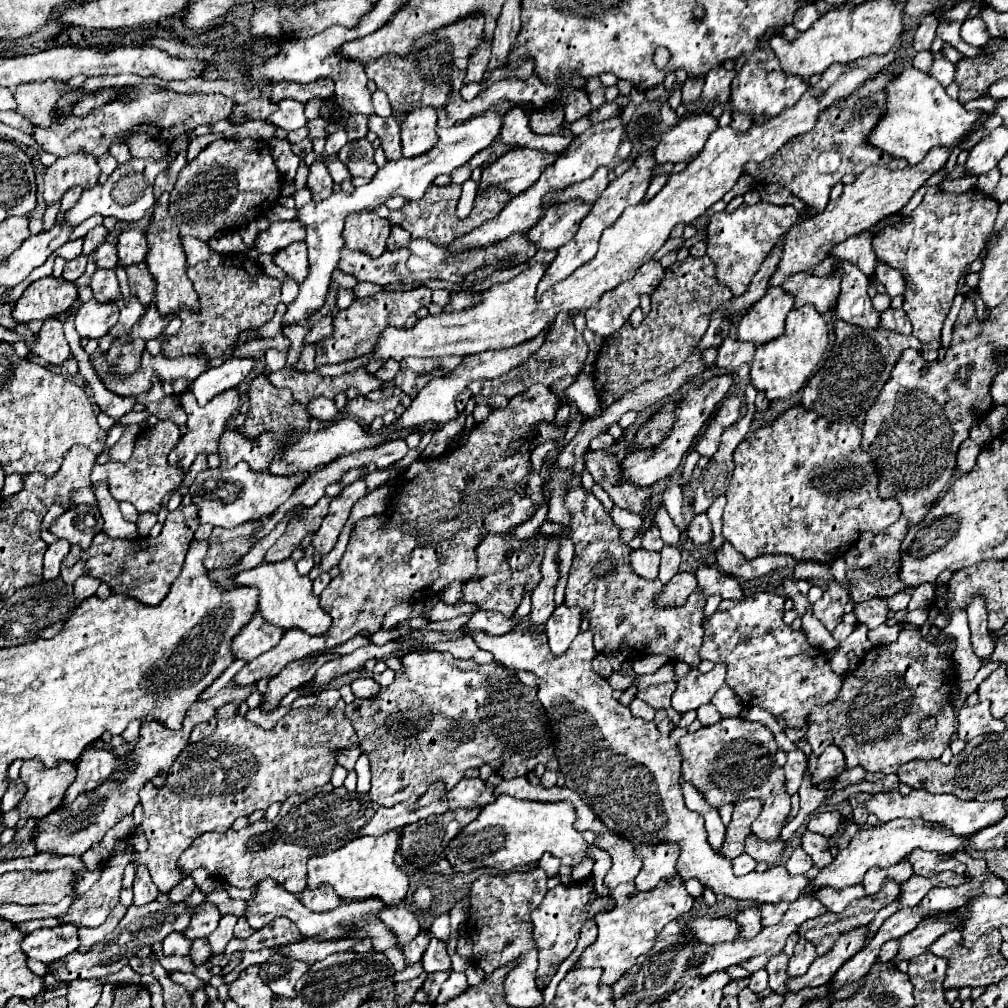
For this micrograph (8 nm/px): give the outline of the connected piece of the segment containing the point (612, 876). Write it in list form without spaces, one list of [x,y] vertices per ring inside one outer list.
[[[604,832],[596,838],[594,844],[612,856],[612,868],[604,878],[606,886],[616,888],[623,882],[634,881],[642,868],[642,862],[634,852],[632,842],[624,840],[622,836],[616,836],[614,832]]]

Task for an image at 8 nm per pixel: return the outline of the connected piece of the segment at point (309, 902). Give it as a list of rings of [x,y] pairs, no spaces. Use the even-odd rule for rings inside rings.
[[[324,886],[320,890],[304,890],[302,892],[302,902],[304,902],[304,906],[308,906],[314,912],[324,912],[324,910],[340,906],[340,898],[328,886]]]

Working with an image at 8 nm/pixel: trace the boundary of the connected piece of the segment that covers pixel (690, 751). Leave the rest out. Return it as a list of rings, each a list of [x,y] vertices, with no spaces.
[[[729,717],[714,726],[700,728],[694,734],[686,734],[678,742],[684,754],[684,780],[694,784],[702,796],[718,808],[722,802],[736,802],[742,798],[758,798],[762,812],[752,824],[752,832],[760,840],[778,840],[790,814],[790,800],[786,800],[784,770],[774,762],[778,744],[770,728],[760,722],[750,722],[742,717]]]

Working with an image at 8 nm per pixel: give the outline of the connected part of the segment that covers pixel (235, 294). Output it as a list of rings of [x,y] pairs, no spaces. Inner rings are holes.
[[[212,254],[208,260],[204,260],[204,264],[190,266],[188,278],[192,280],[194,290],[198,294],[200,312],[188,312],[186,308],[182,308],[178,312],[178,316],[182,318],[182,326],[176,336],[168,338],[162,344],[162,350],[168,358],[190,356],[192,352],[204,352],[210,360],[220,358],[234,344],[234,340],[240,332],[256,330],[256,328],[264,326],[266,322],[270,322],[276,312],[276,306],[280,302],[280,280],[270,278],[264,272],[260,272],[260,266],[248,254],[234,254],[234,256],[232,254]]]

